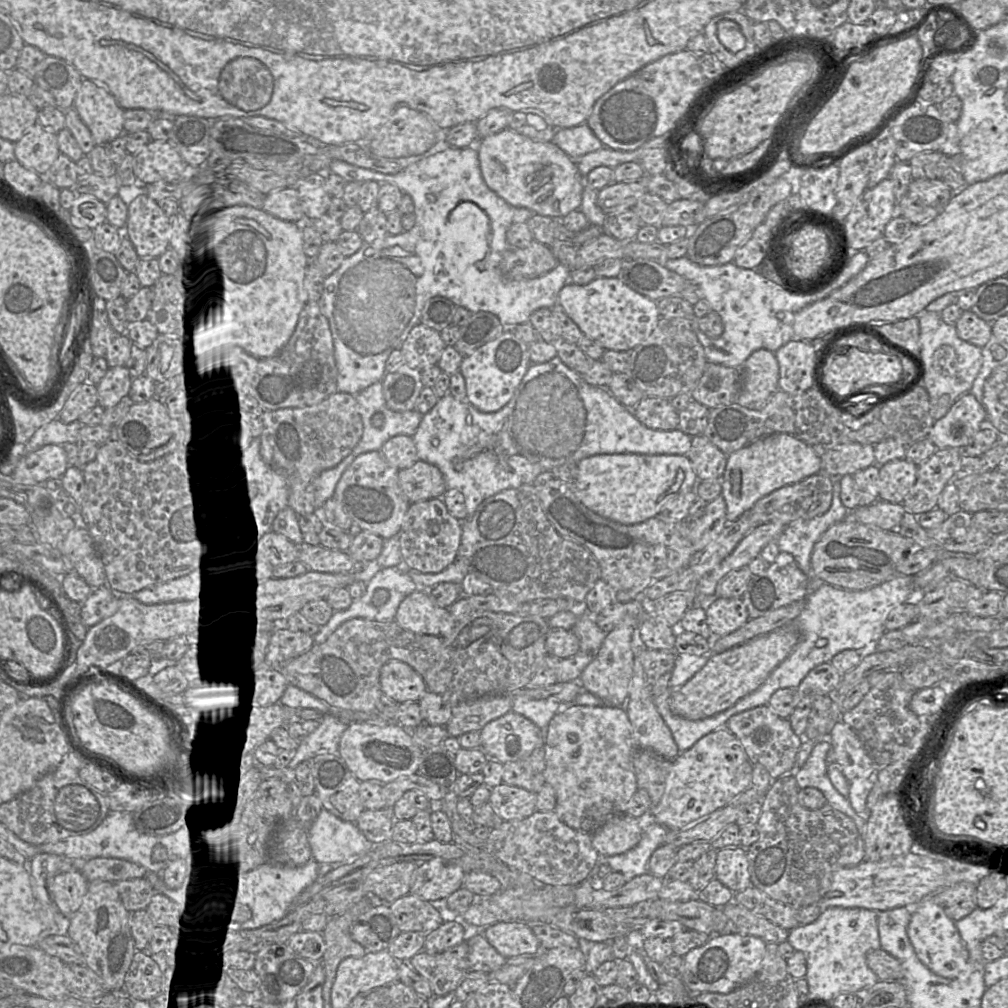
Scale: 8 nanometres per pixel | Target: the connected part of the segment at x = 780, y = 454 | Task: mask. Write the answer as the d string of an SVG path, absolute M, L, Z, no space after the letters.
M787 433L759 438L727 456L720 478L721 496L726 502L728 521L736 520L762 497L786 485L797 483L822 471L820 456L805 442Z

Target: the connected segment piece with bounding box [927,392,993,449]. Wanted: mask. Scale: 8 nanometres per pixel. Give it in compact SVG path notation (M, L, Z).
M969 392L960 396L949 411L942 418L935 421L927 438L937 449L959 448L971 444L979 429L985 427L993 426L988 422L986 411L981 402Z

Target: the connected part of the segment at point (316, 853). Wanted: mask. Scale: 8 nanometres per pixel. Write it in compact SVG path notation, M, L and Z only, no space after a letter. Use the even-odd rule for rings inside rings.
M324 809L308 829L307 840L310 846L311 860L317 864L329 864L331 866L350 863L370 852L374 846L355 823L342 821Z

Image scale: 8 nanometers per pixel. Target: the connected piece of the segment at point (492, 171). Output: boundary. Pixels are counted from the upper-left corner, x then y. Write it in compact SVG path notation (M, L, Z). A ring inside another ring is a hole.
M507 128L480 138L473 146L477 148L481 174L486 185L509 204L553 218L562 218L571 211L579 210L585 188L585 176L579 171L576 161L553 142L536 141Z

